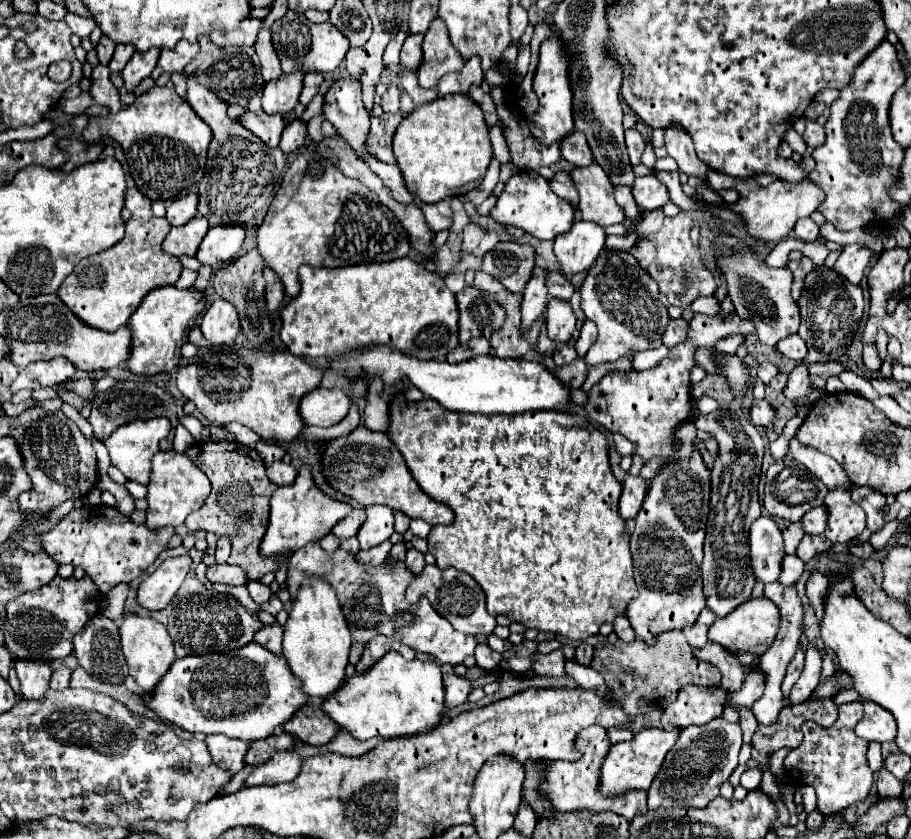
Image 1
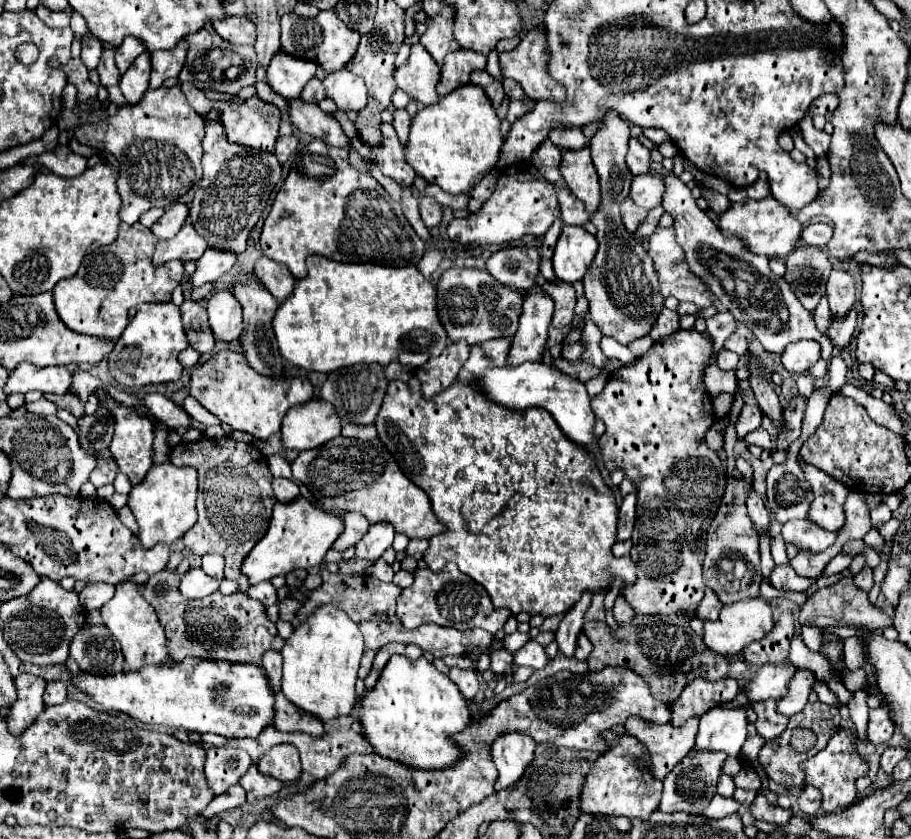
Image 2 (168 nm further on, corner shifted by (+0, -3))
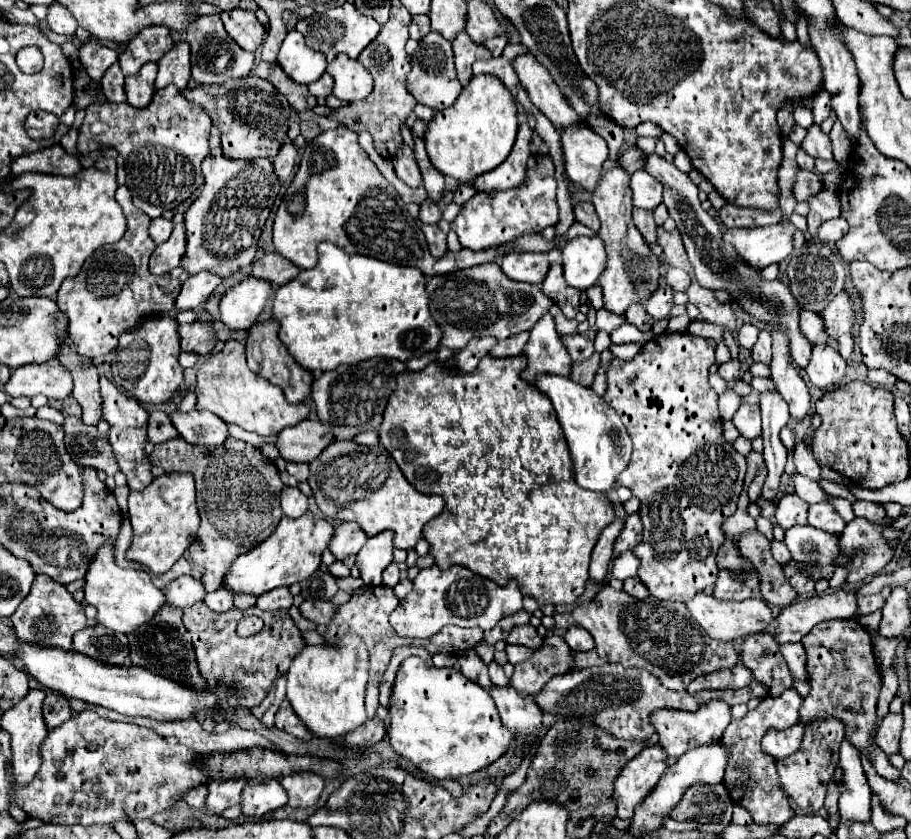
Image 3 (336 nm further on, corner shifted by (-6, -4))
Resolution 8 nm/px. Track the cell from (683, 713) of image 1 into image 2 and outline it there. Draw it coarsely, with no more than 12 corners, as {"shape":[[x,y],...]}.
{"shape":[[693,679],[671,703],[679,727],[711,707],[731,703],[735,679]]}

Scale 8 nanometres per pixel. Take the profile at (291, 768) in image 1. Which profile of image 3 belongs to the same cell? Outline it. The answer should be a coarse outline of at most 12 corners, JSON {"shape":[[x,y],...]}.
{"shape":[[277,780],[245,784],[245,816],[261,818],[287,804]]}

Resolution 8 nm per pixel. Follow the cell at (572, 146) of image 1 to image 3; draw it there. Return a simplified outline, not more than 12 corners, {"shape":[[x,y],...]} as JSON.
{"shape":[[533,54],[511,64],[533,104],[555,126],[579,122]]}

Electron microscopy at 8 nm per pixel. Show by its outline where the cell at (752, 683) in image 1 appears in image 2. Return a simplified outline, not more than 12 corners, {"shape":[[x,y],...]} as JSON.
{"shape":[[749,703],[713,707],[699,719],[695,749],[737,755]]}

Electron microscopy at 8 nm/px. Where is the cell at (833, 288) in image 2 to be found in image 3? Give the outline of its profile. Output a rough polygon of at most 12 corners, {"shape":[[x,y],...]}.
{"shape":[[845,292],[819,312],[825,334],[847,360],[853,352],[853,304]]}

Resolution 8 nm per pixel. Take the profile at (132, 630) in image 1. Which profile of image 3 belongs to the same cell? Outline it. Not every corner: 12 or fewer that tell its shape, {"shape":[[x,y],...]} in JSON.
{"shape":[[109,538],[85,574],[97,622],[129,634],[165,604]]}

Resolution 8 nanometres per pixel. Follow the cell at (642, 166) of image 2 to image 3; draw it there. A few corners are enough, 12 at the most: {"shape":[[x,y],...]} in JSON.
{"shape":[[629,148],[617,164],[633,174],[643,168],[645,154],[639,148]]}

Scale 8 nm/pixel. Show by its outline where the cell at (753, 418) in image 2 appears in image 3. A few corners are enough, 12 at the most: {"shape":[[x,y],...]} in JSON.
{"shape":[[743,402],[733,424],[745,438],[761,436],[757,404]]}

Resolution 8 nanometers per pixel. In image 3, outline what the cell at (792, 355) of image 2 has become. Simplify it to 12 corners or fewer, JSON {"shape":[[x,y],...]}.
{"shape":[[813,346],[805,372],[815,388],[841,386],[847,362],[829,346]]}

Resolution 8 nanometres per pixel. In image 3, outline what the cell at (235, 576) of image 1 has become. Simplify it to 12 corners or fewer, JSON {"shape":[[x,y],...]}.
{"shape":[[179,576],[163,588],[165,604],[183,610],[201,602],[201,580]]}

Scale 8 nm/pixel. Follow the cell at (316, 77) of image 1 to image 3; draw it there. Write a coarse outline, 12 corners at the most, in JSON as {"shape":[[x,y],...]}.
{"shape":[[327,72],[309,84],[313,96],[329,96],[333,78]]}

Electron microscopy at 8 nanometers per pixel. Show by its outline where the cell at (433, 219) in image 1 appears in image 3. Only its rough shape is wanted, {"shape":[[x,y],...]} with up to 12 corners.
{"shape":[[425,200],[419,210],[423,224],[437,224],[441,218],[439,204]]}

